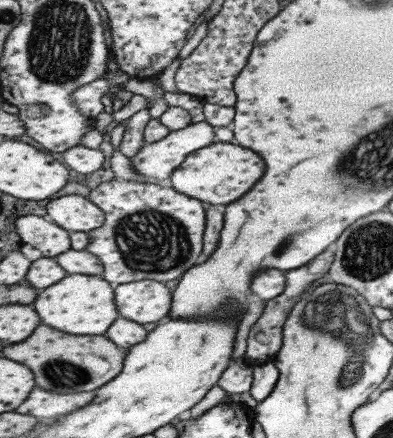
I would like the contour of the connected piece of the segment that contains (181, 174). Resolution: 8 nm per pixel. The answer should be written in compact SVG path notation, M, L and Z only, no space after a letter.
M221 142L191 153L173 172L171 186L181 193L189 194L209 204L228 206L241 199L245 193L249 193L265 175L265 169L267 169L265 159L253 149Z

